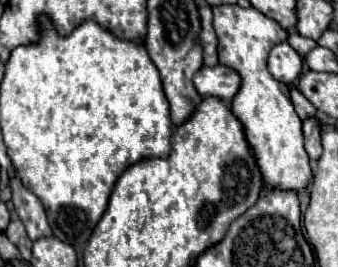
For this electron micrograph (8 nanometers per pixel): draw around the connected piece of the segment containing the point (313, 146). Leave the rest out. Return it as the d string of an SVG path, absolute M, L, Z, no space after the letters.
M313 115L303 121L303 135L305 135L305 149L311 159L321 157L321 121Z

